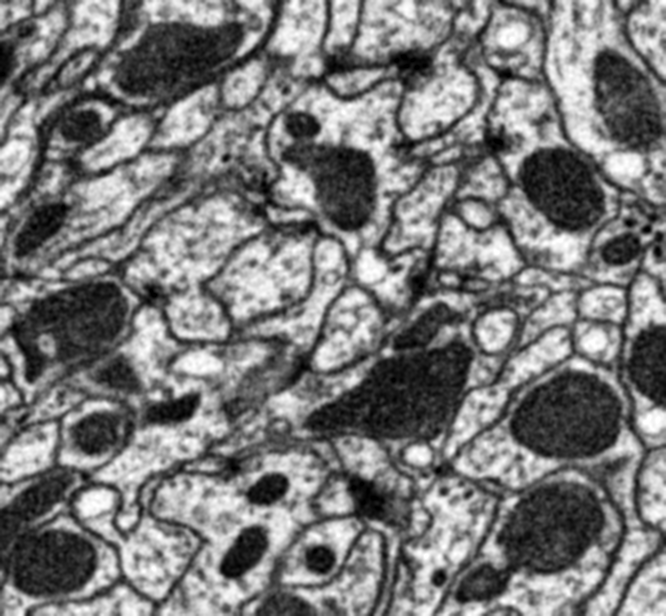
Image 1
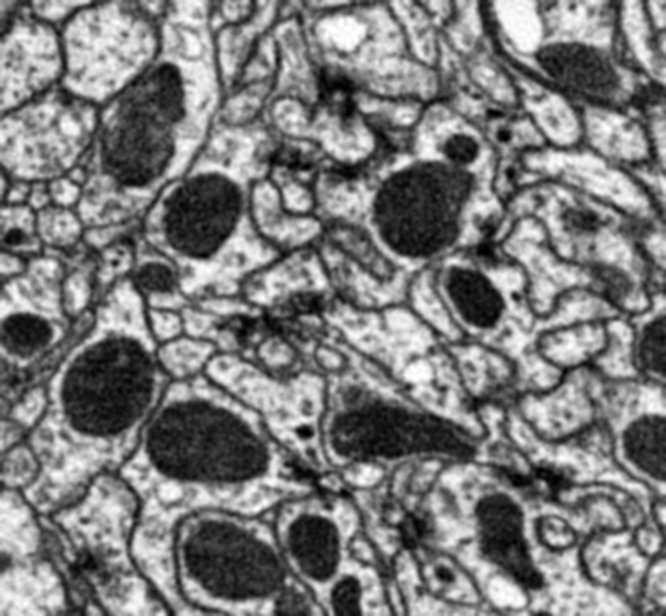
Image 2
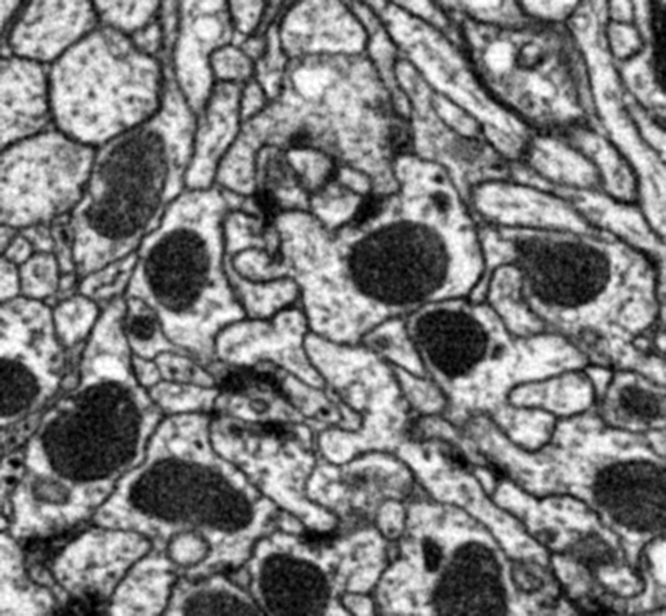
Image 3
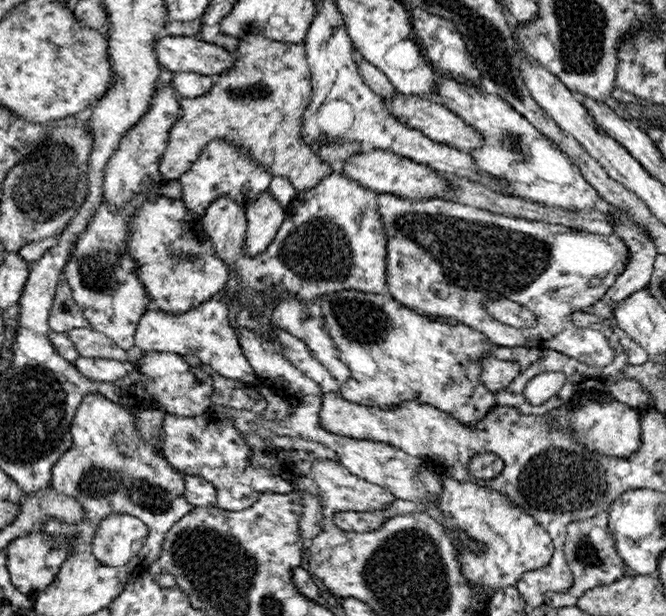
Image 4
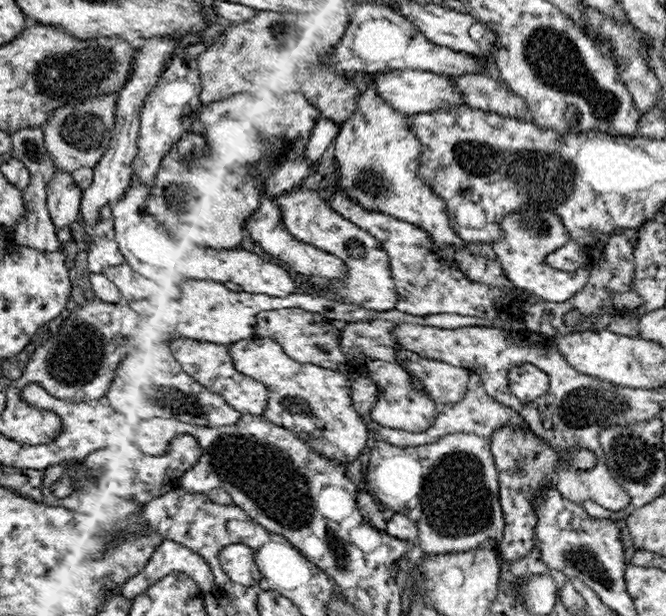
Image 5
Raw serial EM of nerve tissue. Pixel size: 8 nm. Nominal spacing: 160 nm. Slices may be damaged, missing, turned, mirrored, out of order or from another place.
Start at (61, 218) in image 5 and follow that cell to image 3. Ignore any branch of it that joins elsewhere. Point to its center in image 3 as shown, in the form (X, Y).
(75, 317)

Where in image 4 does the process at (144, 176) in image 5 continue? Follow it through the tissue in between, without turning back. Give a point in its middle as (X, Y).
(134, 171)

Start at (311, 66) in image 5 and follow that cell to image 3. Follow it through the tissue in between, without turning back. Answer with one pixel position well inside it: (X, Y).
(339, 105)

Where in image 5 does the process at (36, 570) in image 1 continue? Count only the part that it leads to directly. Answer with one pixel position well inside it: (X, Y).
(664, 603)

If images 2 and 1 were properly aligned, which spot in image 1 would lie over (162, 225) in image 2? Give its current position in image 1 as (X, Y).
(602, 201)

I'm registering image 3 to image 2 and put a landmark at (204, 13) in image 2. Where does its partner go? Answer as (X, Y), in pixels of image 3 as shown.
(180, 63)

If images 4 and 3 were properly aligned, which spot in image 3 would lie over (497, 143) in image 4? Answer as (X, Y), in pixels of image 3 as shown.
(581, 159)

